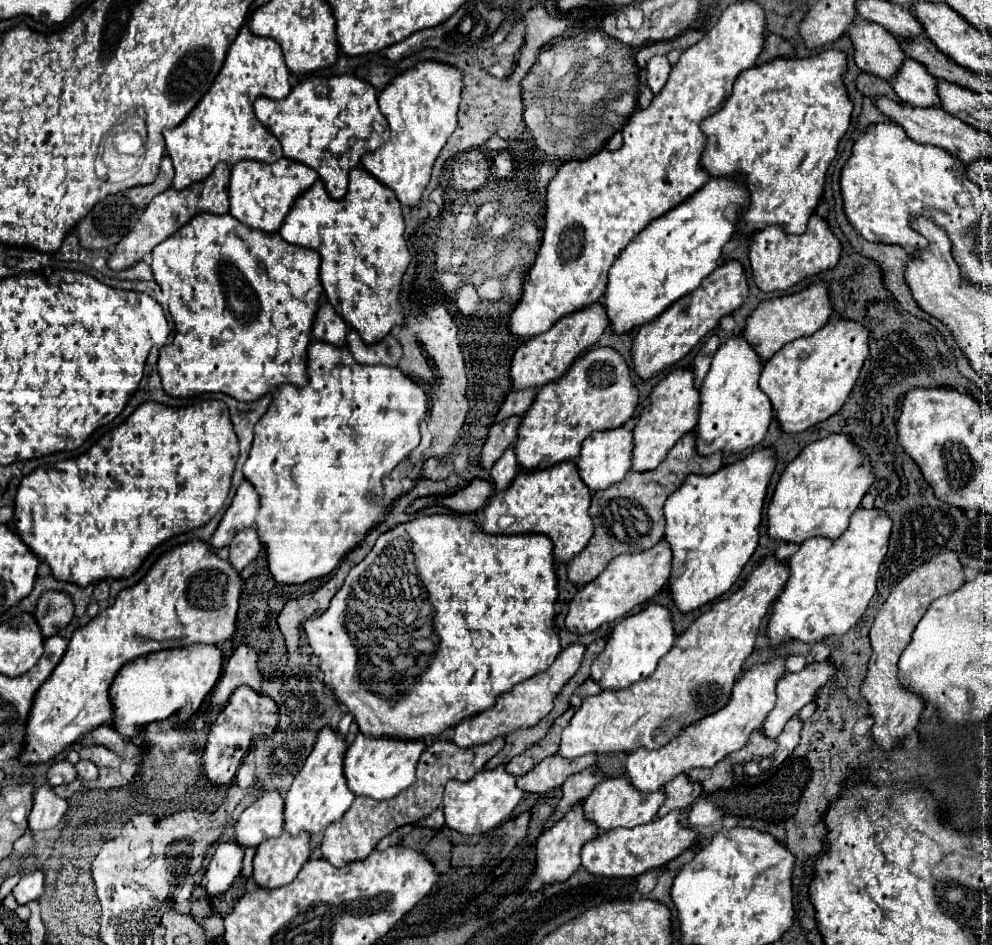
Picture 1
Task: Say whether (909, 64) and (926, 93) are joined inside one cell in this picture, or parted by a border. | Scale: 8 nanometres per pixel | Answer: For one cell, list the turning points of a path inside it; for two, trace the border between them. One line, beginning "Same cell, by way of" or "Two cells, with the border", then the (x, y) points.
Same cell, by way of (928, 91)

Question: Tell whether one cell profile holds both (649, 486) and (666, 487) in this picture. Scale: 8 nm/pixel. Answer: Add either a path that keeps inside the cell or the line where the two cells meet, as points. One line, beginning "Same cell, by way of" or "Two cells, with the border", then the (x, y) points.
Same cell, by way of (658, 489)

